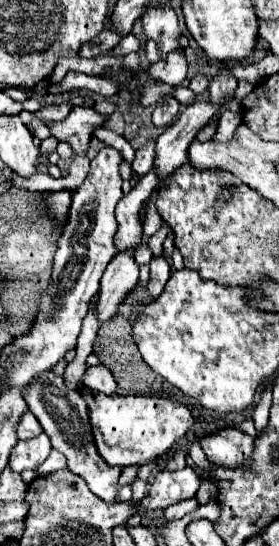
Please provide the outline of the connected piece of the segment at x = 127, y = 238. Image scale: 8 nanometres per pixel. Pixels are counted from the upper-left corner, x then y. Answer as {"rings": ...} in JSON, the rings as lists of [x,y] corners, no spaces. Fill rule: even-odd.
{"rings":[[[154,170],[146,176],[140,178],[140,182],[120,198],[116,206],[116,222],[118,222],[118,232],[114,236],[114,246],[116,252],[122,252],[126,248],[132,248],[134,244],[142,242],[142,230],[140,230],[140,220],[138,212],[142,208],[142,202],[150,196],[154,186],[158,184],[158,178]]]}

